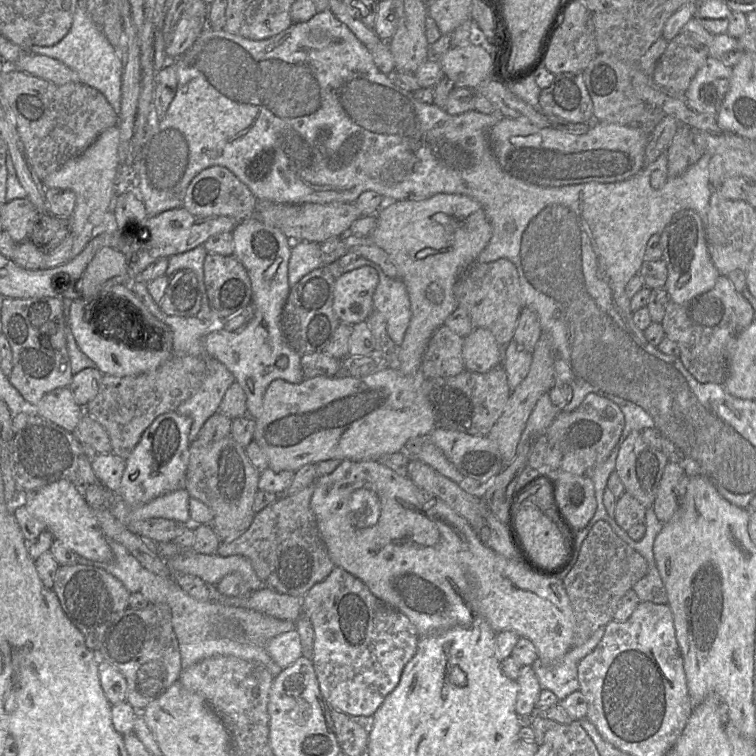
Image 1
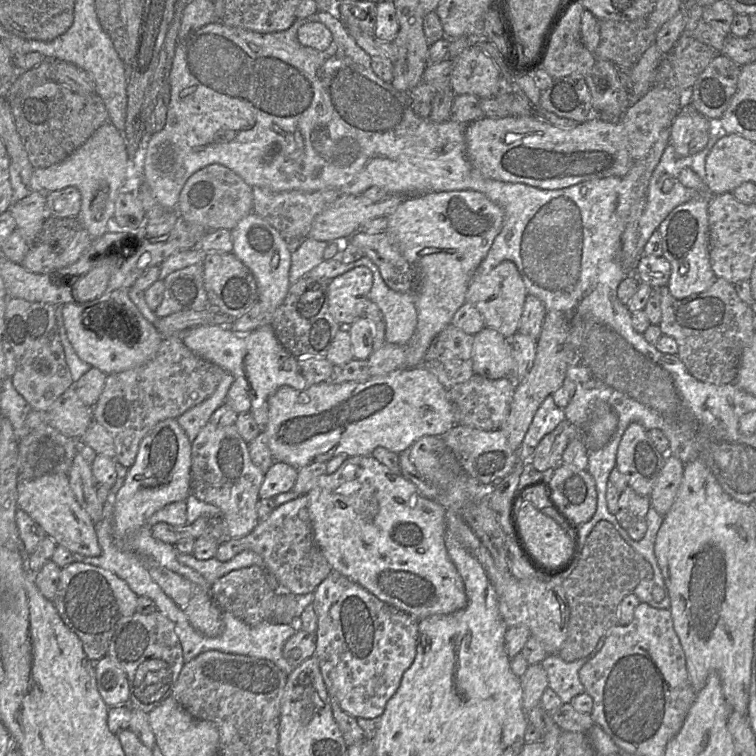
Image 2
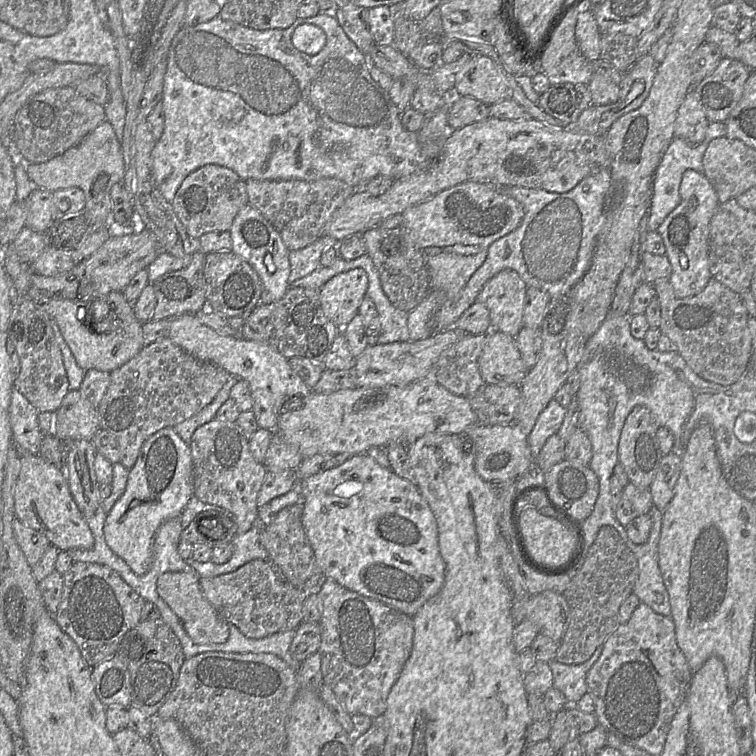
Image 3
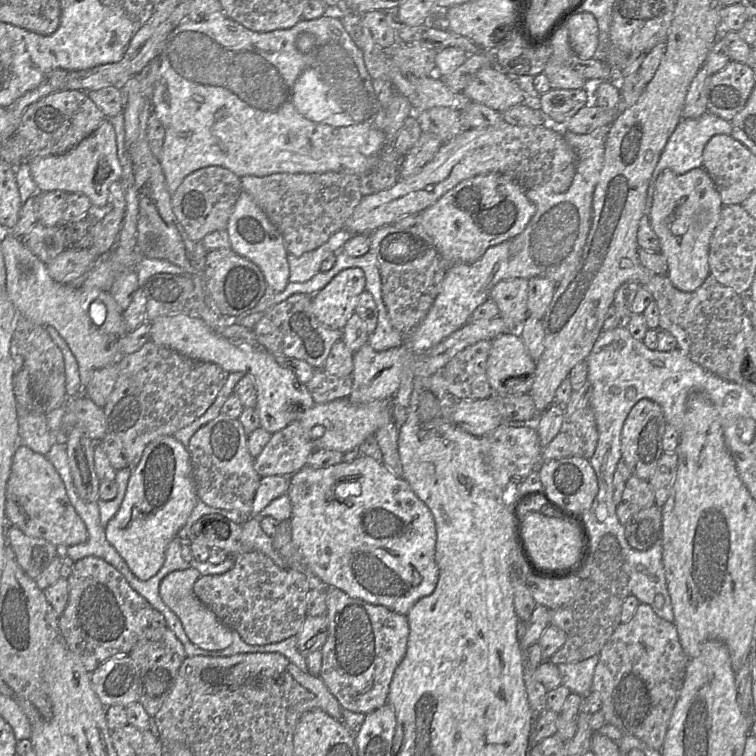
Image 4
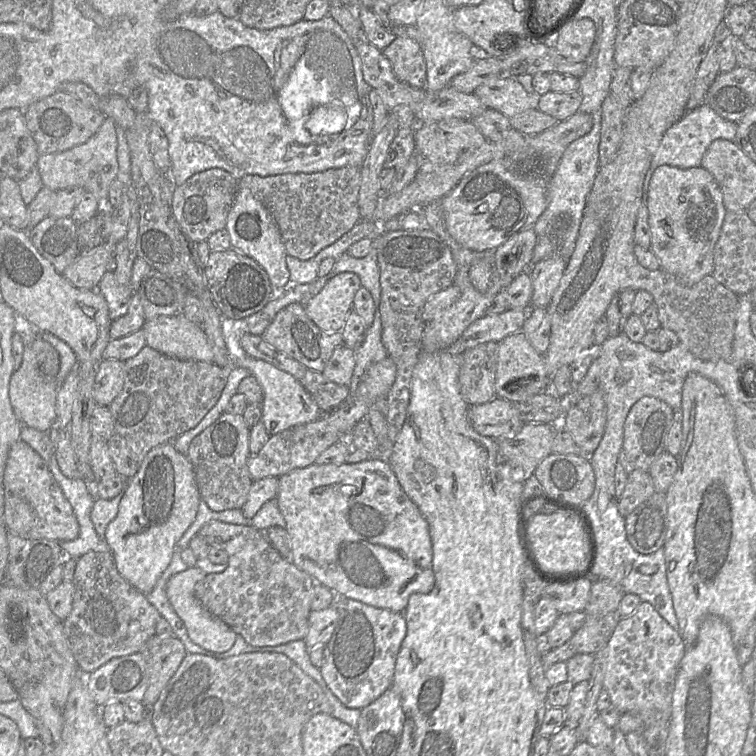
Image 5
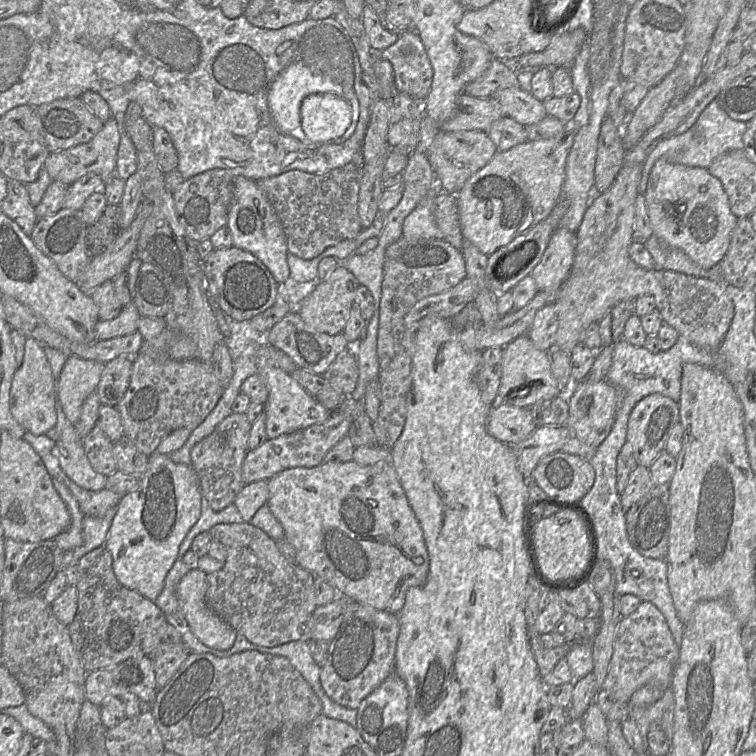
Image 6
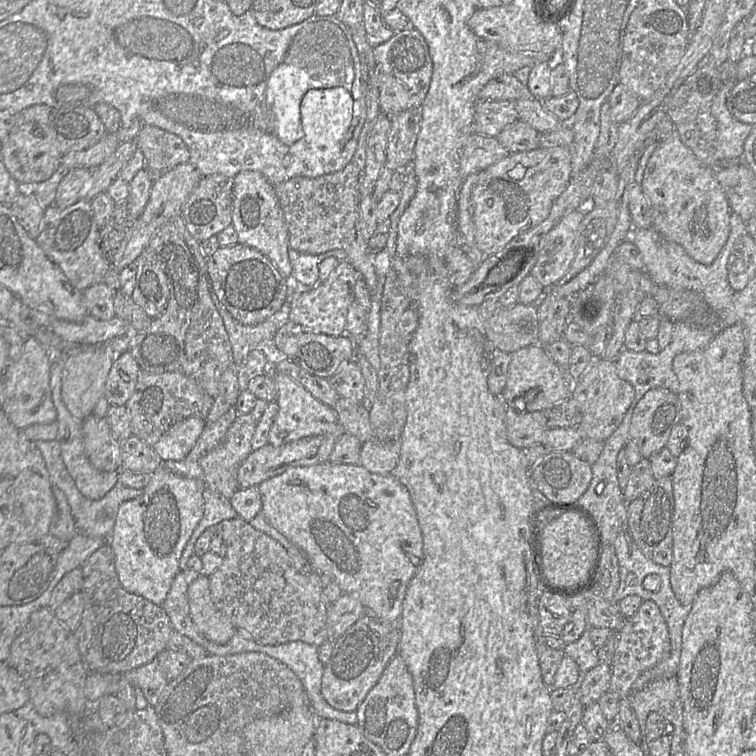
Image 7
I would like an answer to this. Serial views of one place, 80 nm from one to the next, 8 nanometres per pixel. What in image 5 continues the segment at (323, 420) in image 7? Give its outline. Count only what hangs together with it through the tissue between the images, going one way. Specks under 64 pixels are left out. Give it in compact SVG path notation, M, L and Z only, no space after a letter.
M249 355L243 357L231 357L231 365L247 369L260 384L264 398L261 404L262 418L267 433L274 436L282 431L297 425L313 422L322 416L322 411L305 390L299 380L291 374L276 368L274 365Z

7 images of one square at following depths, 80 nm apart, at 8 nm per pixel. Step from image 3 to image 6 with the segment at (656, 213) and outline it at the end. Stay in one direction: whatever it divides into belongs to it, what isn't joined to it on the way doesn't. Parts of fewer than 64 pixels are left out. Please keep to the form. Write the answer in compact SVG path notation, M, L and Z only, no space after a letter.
M713 100L687 131L661 140L653 146L650 156L643 165L638 193L644 196L650 171L654 163L660 158L676 164L707 169L718 156L734 150L742 151L744 148L743 134L747 129L747 125L746 122L730 118L718 102Z

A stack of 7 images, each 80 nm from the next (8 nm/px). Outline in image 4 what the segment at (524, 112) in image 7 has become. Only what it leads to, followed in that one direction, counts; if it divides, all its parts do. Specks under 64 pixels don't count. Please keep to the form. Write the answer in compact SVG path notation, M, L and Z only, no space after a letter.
M493 65L482 67L462 91L471 101L478 102L498 112L524 103L526 96L513 76Z

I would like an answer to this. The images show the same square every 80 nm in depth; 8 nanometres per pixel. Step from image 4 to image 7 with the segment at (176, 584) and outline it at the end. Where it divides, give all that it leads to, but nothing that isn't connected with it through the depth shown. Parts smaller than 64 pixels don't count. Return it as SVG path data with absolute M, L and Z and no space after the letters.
M208 576L196 578L187 593L190 616L199 633L216 644L227 643L236 628L213 604Z

